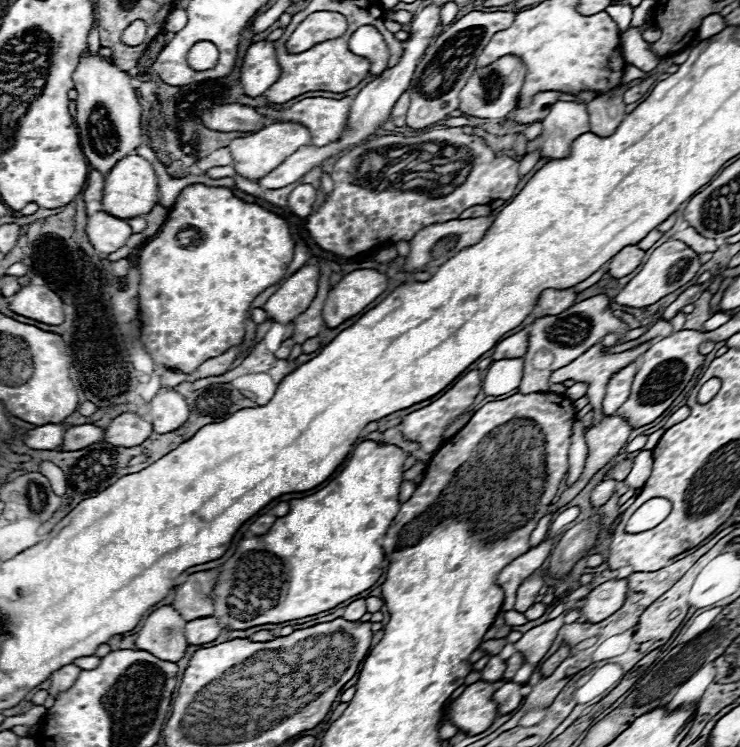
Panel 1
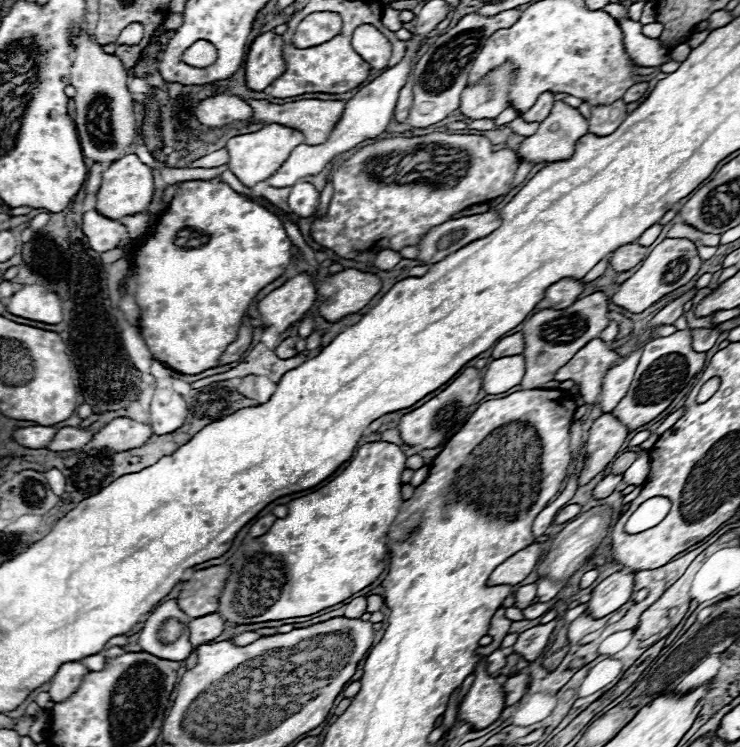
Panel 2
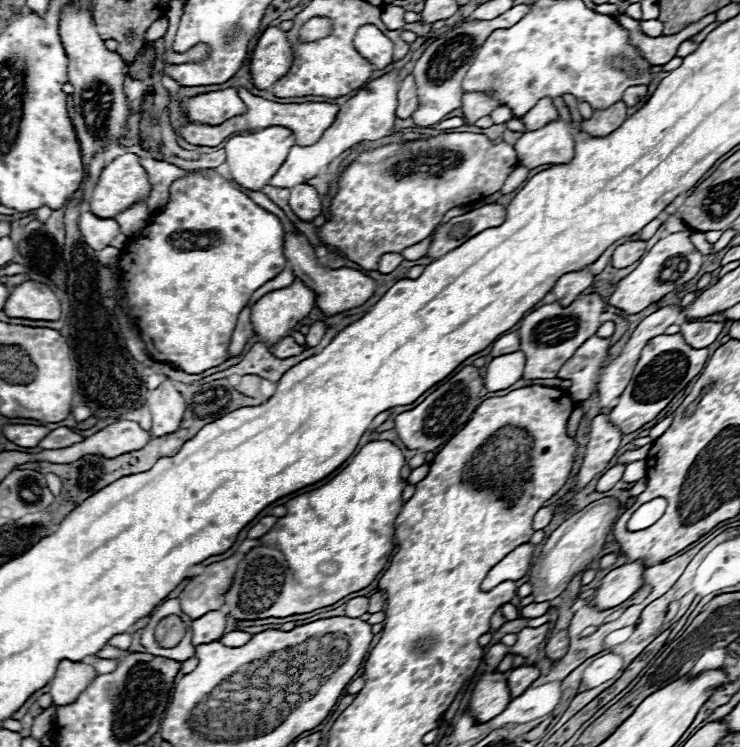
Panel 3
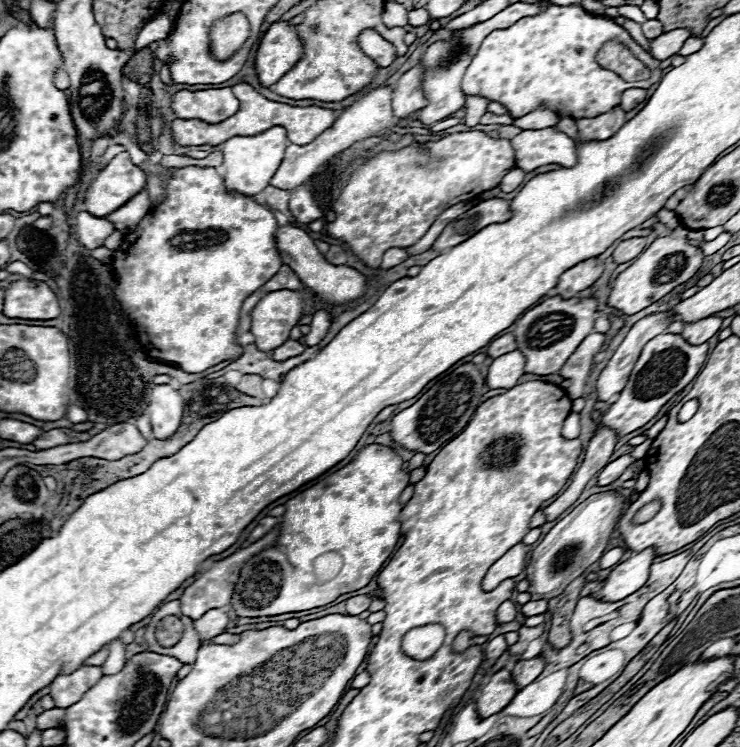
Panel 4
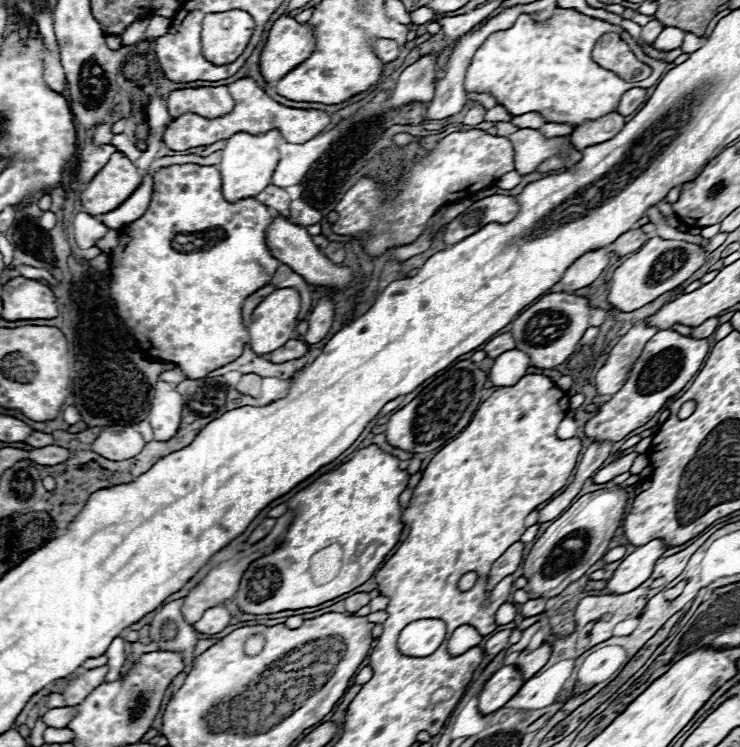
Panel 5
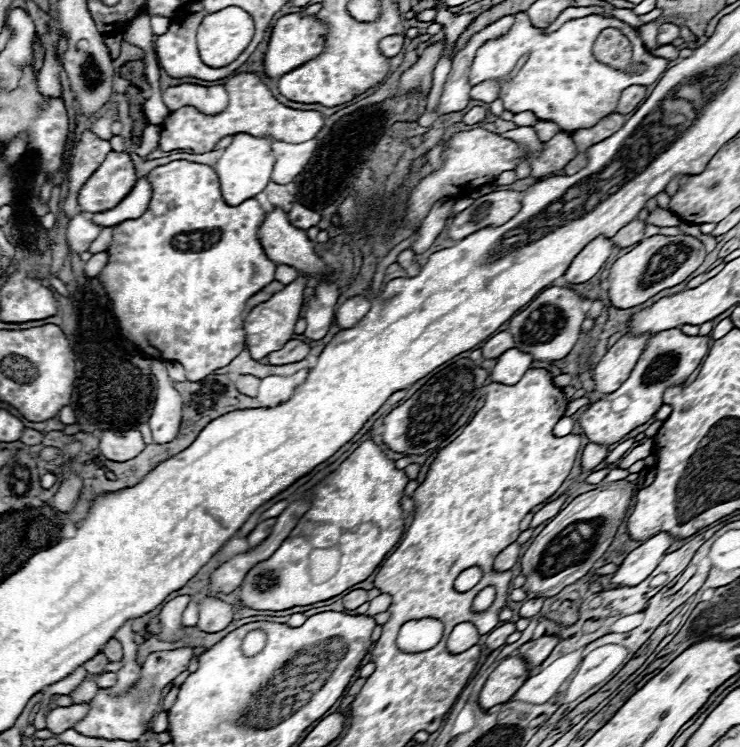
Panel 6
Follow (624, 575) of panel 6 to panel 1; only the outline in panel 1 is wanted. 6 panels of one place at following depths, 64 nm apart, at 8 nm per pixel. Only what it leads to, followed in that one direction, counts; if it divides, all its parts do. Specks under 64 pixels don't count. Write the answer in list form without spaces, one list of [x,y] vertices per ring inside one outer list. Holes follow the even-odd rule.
[[[608,580],[600,584],[586,596],[586,604],[582,606],[580,620],[590,624],[598,624],[606,620],[608,616],[612,616],[616,610],[622,608],[626,600],[626,590],[628,590],[626,580]]]

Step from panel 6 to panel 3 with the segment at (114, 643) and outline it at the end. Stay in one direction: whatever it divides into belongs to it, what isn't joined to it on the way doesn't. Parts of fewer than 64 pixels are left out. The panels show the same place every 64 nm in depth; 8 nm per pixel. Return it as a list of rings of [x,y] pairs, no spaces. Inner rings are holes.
[[[92,656],[92,658],[88,658],[86,660],[98,674],[100,672],[112,672],[112,668],[116,668],[116,660],[112,658],[112,660],[102,660],[102,658],[96,658],[96,656]]]

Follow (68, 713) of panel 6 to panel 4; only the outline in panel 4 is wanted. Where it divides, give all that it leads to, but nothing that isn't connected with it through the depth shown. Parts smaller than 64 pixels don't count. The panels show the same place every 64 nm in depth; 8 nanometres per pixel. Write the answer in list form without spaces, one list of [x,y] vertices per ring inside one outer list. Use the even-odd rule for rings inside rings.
[[[52,708],[52,710],[44,710],[38,718],[36,718],[36,728],[48,730],[48,728],[60,728],[62,726],[62,718],[64,718],[64,710],[62,708]]]

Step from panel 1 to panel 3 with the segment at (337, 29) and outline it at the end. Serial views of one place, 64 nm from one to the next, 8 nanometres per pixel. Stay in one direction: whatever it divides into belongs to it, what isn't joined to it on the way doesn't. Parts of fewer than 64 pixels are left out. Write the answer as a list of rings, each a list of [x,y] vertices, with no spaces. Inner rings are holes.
[[[316,16],[316,18],[310,18],[308,22],[302,24],[300,42],[316,42],[316,40],[330,36],[330,32],[332,32],[332,20]]]

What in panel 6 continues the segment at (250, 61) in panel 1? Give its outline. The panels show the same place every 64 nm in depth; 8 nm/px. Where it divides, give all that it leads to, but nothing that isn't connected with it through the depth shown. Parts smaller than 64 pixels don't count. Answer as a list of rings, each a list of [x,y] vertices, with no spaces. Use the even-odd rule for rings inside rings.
[[[302,14],[282,16],[272,28],[268,50],[264,56],[266,76],[280,78],[280,76],[288,74],[290,70],[298,68],[300,64],[312,60],[312,56],[318,56],[324,50],[324,32],[326,32],[326,24],[320,22],[316,16],[308,16],[308,18],[302,18]]]

